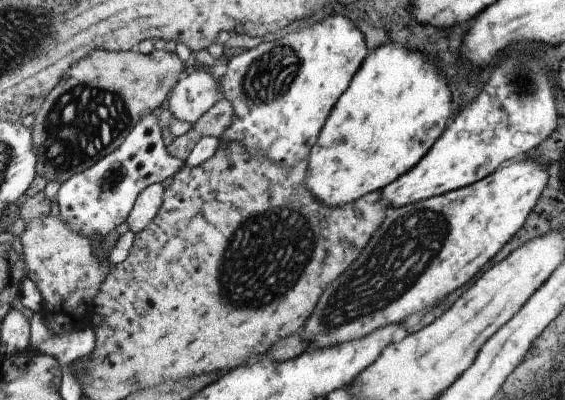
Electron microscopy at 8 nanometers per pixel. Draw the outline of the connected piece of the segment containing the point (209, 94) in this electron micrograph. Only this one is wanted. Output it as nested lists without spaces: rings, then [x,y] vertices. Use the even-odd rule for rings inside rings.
[[[195,71],[181,79],[169,93],[164,107],[175,120],[195,124],[221,99],[219,79],[203,71]]]

